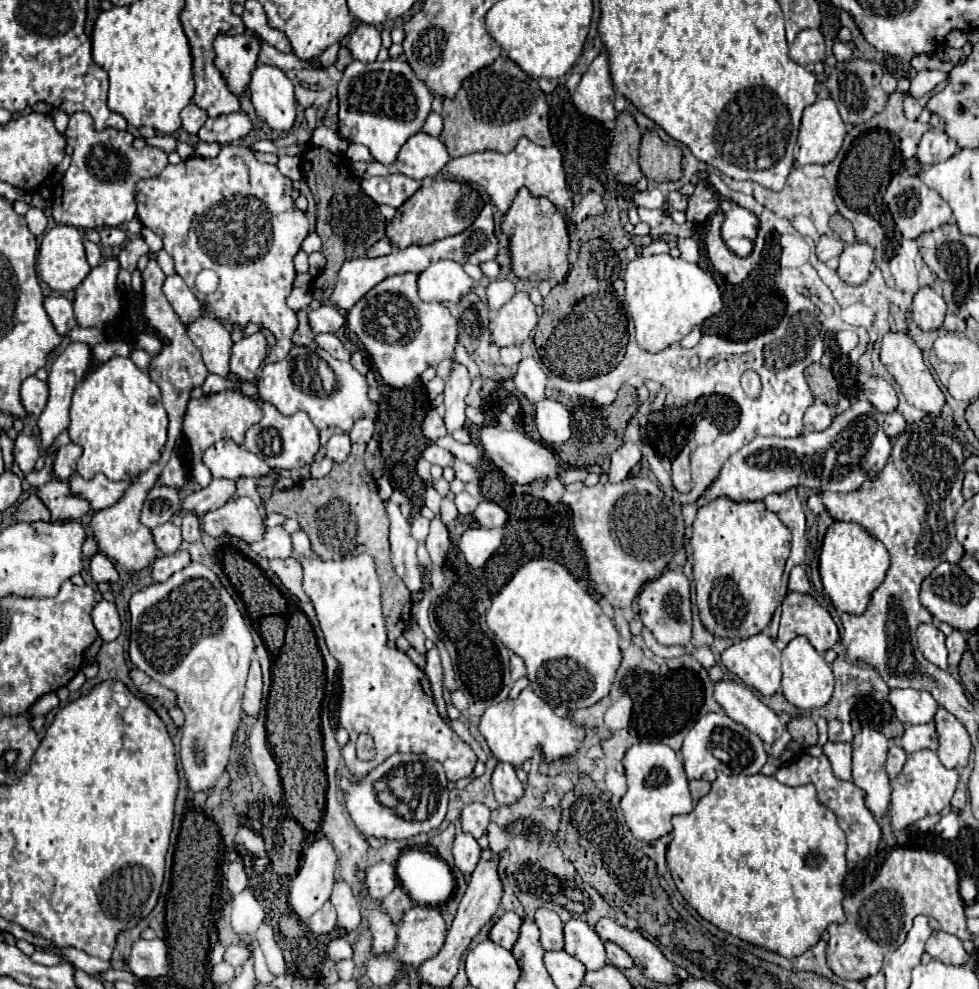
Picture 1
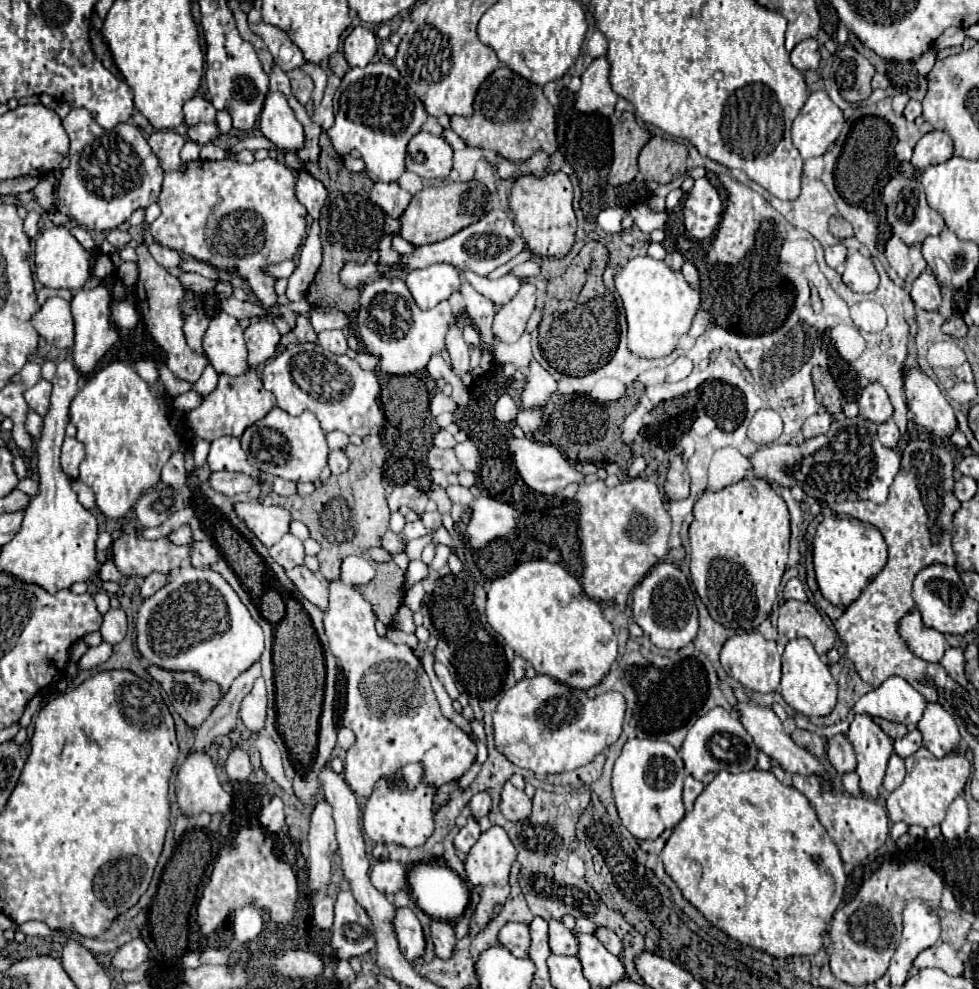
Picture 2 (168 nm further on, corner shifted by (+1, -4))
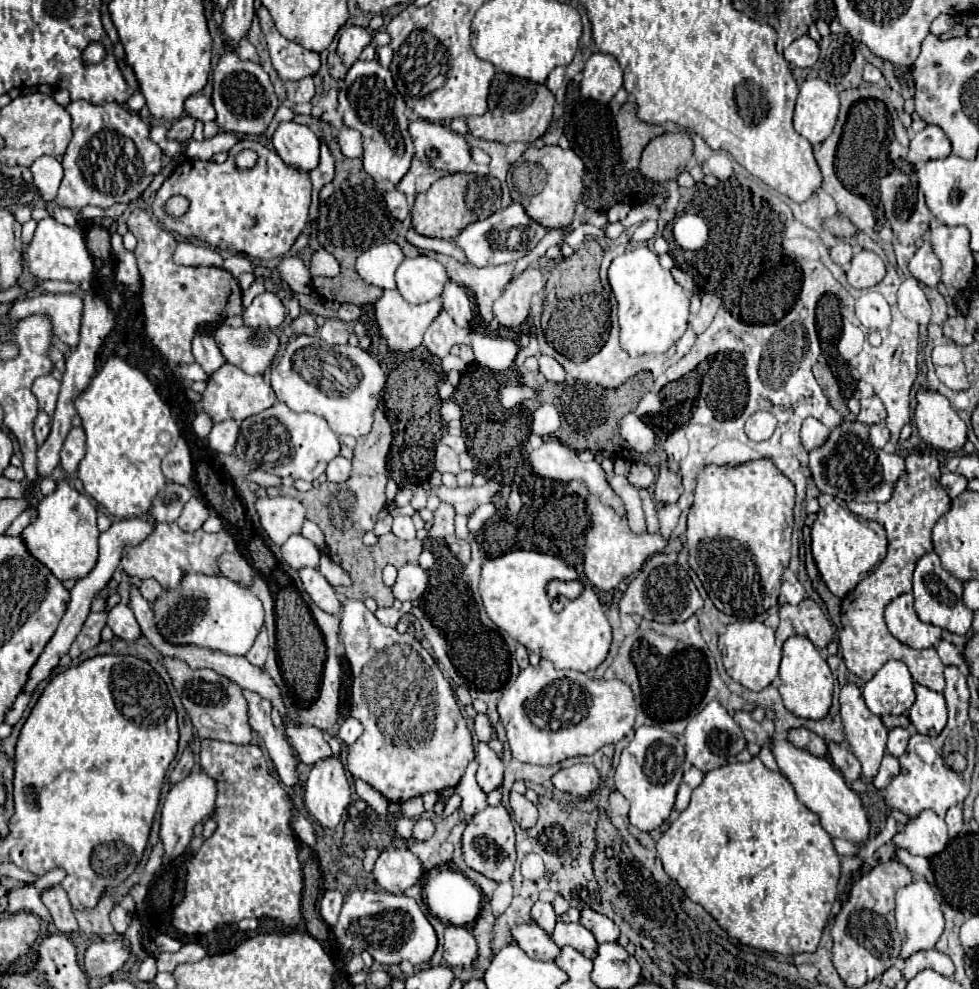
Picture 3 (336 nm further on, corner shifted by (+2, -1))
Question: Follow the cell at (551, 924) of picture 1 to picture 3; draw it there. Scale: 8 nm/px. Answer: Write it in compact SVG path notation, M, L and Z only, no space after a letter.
M558 920L556 928L552 932L552 940L560 948L564 948L564 946L576 948L586 958L596 958L596 954L598 954L598 942L596 942L594 934L588 928L584 928L582 924L568 924L568 922Z

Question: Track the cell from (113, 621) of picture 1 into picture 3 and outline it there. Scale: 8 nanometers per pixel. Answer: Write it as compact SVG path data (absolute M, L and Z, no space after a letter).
M116 604L108 612L108 626L114 630L114 634L122 640L138 640L142 636L140 626L134 618L134 612L126 604Z

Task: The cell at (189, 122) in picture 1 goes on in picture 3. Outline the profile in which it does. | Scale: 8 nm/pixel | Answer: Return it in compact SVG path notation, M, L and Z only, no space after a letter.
M194 94L186 100L186 112L192 116L192 118L198 118L202 122L210 122L216 118L216 112L214 112L214 106L212 106L212 98L204 96L204 94Z

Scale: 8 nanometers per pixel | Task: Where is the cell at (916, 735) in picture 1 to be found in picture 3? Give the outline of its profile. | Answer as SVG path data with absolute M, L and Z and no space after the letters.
M892 728L892 730L888 732L888 744L886 744L886 748L888 748L888 752L890 752L892 756L898 758L898 756L904 754L908 740L910 740L908 730L904 730L904 728Z

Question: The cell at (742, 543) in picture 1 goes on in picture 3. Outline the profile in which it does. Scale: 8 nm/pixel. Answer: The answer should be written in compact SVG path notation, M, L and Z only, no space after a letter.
M770 458L738 466L708 464L698 474L694 504L688 512L688 562L724 614L752 620L776 604L782 574L790 562L794 496L794 484Z

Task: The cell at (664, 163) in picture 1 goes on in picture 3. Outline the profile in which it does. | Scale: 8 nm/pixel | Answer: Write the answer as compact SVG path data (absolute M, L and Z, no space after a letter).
M666 132L642 152L640 172L654 182L674 180L690 162L694 144L686 132Z

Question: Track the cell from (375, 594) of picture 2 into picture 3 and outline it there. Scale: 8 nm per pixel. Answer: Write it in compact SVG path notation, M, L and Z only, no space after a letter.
M380 406L374 412L372 432L368 436L362 436L354 450L354 462L352 462L354 468L352 468L352 476L346 482L348 492L344 490L344 492L334 494L338 508L330 508L330 494L326 494L324 486L322 486L322 502L316 502L316 488L312 488L310 492L296 492L294 486L268 488L268 496L298 498L306 508L306 518L322 528L322 532L326 536L326 544L330 548L330 558L336 564L340 564L354 582L350 588L338 588L338 594L346 596L346 598L354 598L354 600L374 598L378 602L378 606L392 606L392 602L394 602L392 590L382 582L382 568L386 564L394 564L398 568L400 564L406 564L406 560L410 556L412 556L412 562L418 562L418 556L422 552L420 540L412 542L412 546L410 546L408 542L402 542L396 536L380 536L378 540L384 540L384 548L368 548L362 542L362 536L374 528L378 512L386 506L386 494L384 494L384 488L388 482L386 456L388 456L390 444L392 444L392 428Z

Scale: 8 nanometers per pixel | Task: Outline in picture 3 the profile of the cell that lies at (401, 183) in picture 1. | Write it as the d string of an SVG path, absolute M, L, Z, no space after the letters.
M392 190L392 192L388 192L384 198L386 198L386 206L388 206L390 214L392 214L396 220L402 222L402 220L408 218L408 214L410 214L410 206L408 206L406 196L404 196L402 192Z

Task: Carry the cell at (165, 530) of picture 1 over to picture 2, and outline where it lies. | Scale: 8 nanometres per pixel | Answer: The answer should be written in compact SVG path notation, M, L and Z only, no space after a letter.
M187 525L187 527L175 529L173 533L169 533L167 539L169 539L171 543L175 543L175 545L187 545L187 543L191 541L191 527Z

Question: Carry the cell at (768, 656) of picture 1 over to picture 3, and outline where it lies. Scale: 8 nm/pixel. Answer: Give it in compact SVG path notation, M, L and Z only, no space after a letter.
M756 620L732 622L726 626L726 632L718 640L718 650L722 652L722 662L730 678L740 682L750 690L764 690L778 676L782 650L774 642L774 630Z

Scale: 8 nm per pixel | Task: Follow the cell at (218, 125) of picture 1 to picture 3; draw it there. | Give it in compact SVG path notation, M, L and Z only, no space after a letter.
M182 116L180 120L176 120L168 128L168 138L184 144L184 142L188 142L192 138L192 132L194 132L194 118L192 116Z

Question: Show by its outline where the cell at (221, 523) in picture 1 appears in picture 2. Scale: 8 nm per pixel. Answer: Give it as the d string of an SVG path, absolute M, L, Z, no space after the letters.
M247 501L247 503L235 503L233 509L237 517L247 525L247 529L265 547L271 547L289 531L291 515L277 505L265 507L259 501Z

